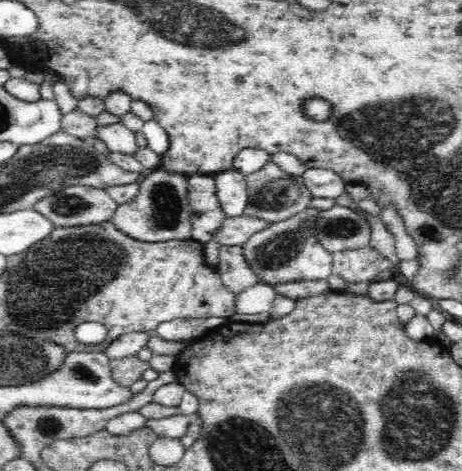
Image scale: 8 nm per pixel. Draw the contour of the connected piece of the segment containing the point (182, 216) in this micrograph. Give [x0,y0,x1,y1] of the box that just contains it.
[113,168,191,243]

